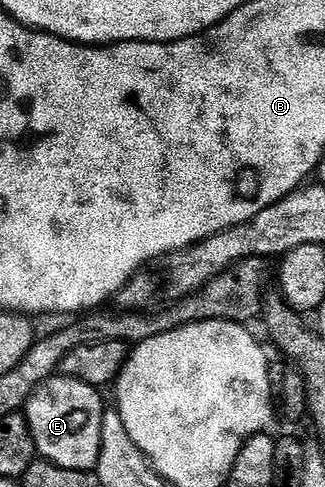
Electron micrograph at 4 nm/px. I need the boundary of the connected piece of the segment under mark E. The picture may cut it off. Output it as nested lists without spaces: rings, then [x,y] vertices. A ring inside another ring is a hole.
[[[54,376],[42,382],[23,411],[37,445],[37,454],[42,459],[72,470],[92,471],[96,467],[101,451],[103,416],[107,409],[101,394],[98,387],[74,378]]]

